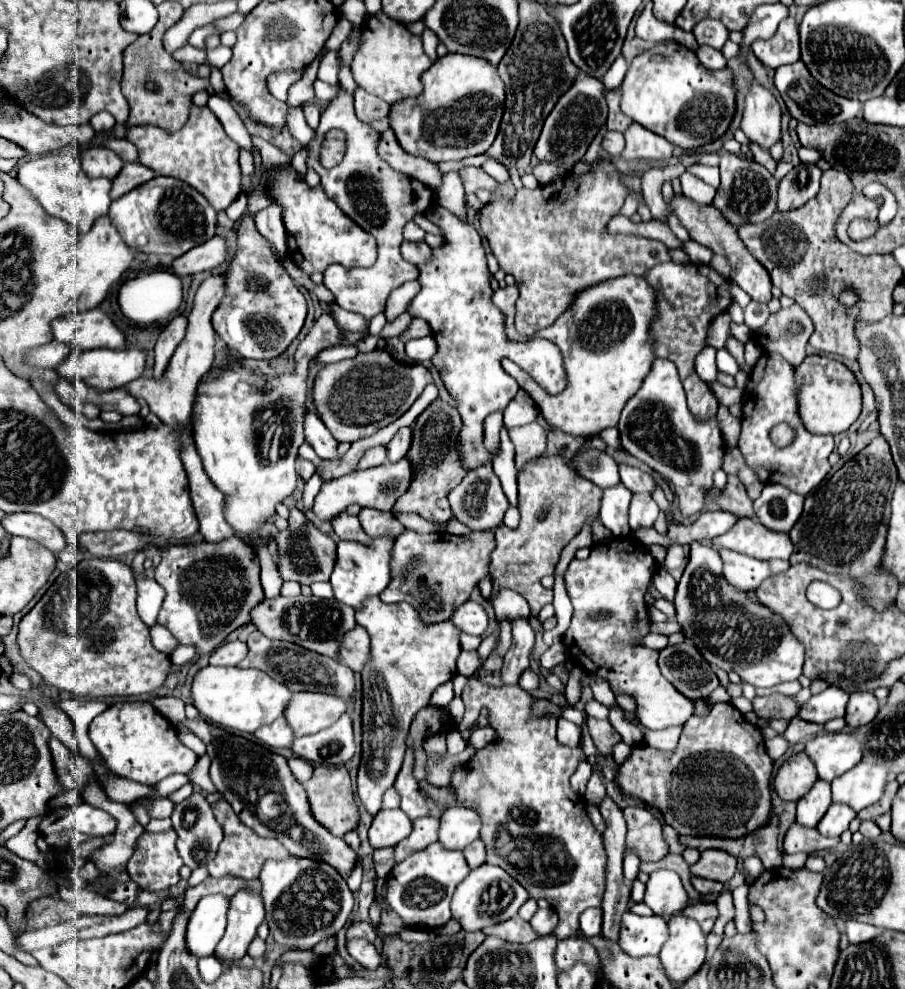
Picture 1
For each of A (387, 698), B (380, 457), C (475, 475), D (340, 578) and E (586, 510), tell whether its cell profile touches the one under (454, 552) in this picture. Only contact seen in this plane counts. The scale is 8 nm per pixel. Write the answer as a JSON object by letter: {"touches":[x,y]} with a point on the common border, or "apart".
{"A":{"touches":[414,609]},"B":"apart","C":{"touches":[482,530]},"D":{"touches":[391,569]},"E":{"touches":[493,551]}}

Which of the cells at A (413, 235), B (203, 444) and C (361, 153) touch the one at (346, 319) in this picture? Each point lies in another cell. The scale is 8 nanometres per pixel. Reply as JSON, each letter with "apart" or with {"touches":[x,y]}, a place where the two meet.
{"A":"apart","B":{"touches":[334,321]},"C":{"touches":[352,312]}}

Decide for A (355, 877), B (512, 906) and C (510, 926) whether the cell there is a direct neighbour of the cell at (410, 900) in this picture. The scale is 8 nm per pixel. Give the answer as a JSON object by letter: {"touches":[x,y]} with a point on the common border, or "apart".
{"A":"apart","B":{"touches":[454,892]},"C":"apart"}

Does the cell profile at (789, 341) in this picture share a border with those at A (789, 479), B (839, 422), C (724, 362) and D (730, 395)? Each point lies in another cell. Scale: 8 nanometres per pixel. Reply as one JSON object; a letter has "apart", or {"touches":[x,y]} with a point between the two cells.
{"A":{"touches":[780,355]},"B":{"touches":[801,361]},"C":"apart","D":"apart"}

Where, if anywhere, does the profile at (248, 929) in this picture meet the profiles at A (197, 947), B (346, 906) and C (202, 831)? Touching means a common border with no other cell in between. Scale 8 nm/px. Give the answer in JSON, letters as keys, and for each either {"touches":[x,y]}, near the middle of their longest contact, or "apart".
{"A":{"touches":[225,927]},"B":{"touches":[263,904]},"C":"apart"}

